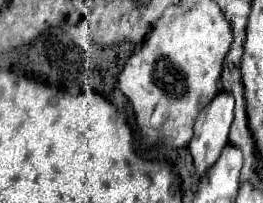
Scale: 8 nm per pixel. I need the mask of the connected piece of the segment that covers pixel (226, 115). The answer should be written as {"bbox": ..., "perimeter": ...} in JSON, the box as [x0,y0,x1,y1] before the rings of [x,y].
{"bbox":[188,92,234,176],"perimeter":[[[228,92],[216,94],[216,98],[200,110],[194,120],[194,136],[188,144],[194,158],[194,168],[198,176],[220,158],[224,146],[228,144],[228,130],[234,118],[234,98]]]}

